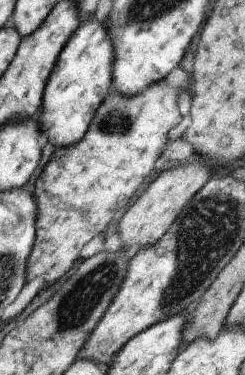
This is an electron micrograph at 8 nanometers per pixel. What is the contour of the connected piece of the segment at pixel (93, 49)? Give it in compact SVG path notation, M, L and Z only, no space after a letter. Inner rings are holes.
M93 16L78 26L62 46L47 77L37 117L41 135L56 149L74 145L86 133L94 112L111 91L112 64L113 45L105 19L100 22Z

